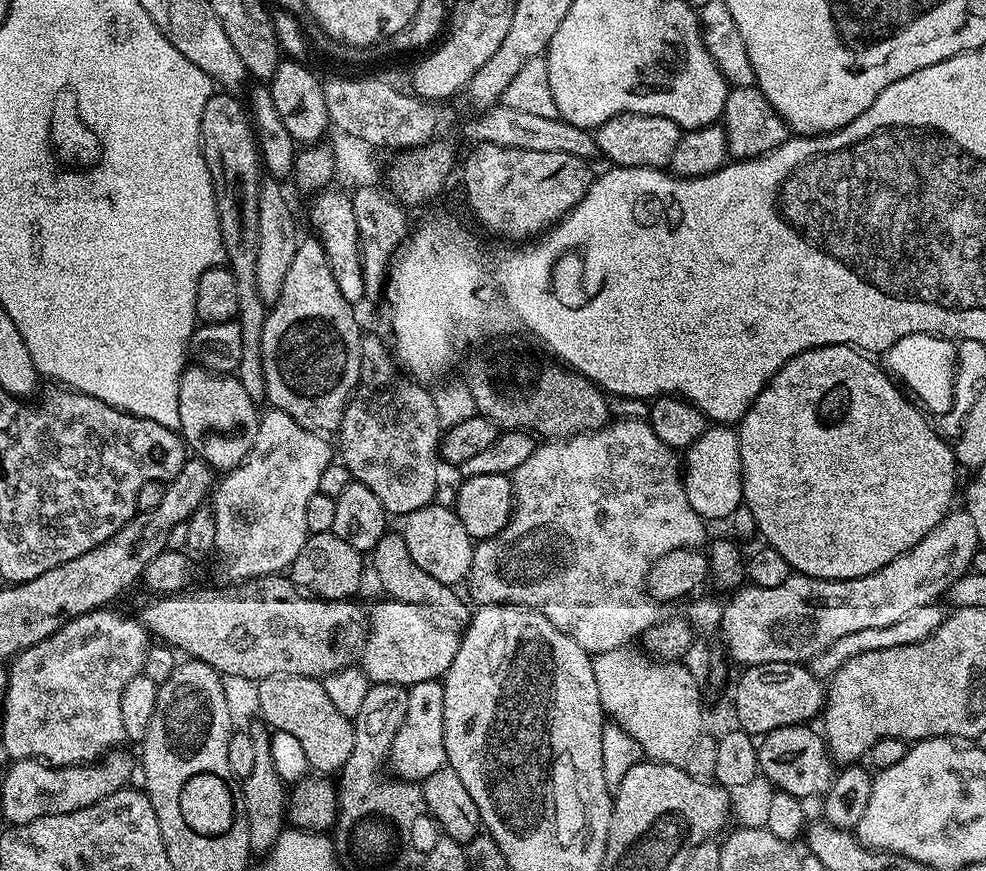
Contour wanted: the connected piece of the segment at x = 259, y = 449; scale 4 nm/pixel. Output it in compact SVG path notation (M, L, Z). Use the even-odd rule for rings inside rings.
M272 408L268 413L260 416L260 425L258 426L258 434L254 438L254 446L250 450L250 454L244 457L243 464L231 469L227 473L228 476L224 481L215 485L214 491L210 496L210 507L214 514L214 526L217 527L217 538L215 545L215 555L220 555L220 568L224 571L225 581L243 582L246 580L257 580L260 576L274 576L283 573L285 570L291 569L294 558L298 558L298 554L302 550L302 546L307 542L310 535L306 526L306 506L310 502L310 498L314 498L316 492L321 491L324 483L324 471L328 464L333 463L334 448L327 444L325 437L318 432L311 432L302 426L298 426L298 422L294 422L294 418L290 418L290 414L286 414L282 410Z

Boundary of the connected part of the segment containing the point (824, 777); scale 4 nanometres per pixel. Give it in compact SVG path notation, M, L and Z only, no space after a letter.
M807 723L794 726L782 726L778 730L770 730L765 736L759 737L756 745L760 776L768 779L773 789L789 792L792 796L823 797L832 785L834 761L828 755L828 746L823 735L816 732Z

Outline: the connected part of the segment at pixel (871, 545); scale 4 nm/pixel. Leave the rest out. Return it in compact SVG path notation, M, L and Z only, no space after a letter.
M831 344L821 348L811 348L794 358L790 358L774 373L768 385L758 394L747 414L738 422L740 437L740 461L742 462L742 482L744 483L743 503L748 506L756 523L756 532L764 535L767 547L778 550L782 558L801 576L813 576L823 580L853 580L882 570L894 558L906 554L953 507L952 495L956 492L956 454L948 444L928 425L929 417L913 401L907 400L896 389L897 381L883 367L875 364L875 359L865 353L849 348L846 344Z

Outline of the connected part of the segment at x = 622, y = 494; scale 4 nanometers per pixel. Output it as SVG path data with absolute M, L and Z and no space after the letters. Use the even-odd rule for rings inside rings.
M616 418L604 425L603 428L593 432L583 432L577 436L570 436L566 440L554 440L541 443L518 466L518 470L510 473L512 482L512 517L506 522L506 526L494 538L486 538L479 541L473 550L473 564L470 566L466 587L467 595L476 599L477 605L481 604L519 604L522 608L533 608L535 612L541 612L562 634L574 638L582 650L589 654L599 654L609 652L615 648L623 648L629 645L635 638L643 637L648 628L661 623L661 605L657 604L648 595L646 587L648 583L648 571L662 554L670 554L670 550L679 548L700 548L705 543L704 527L706 521L703 516L699 516L690 506L690 498L686 498L686 490L682 479L681 461L676 461L673 449L667 448L654 434L654 430L648 425L644 418Z

